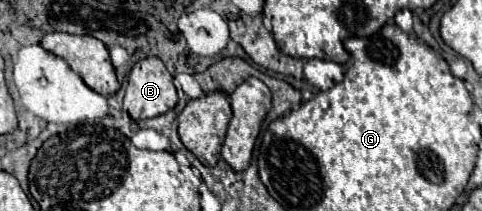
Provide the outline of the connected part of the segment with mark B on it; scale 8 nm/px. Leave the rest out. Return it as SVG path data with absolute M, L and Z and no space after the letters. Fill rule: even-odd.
M146 57L132 67L124 95L124 109L134 121L162 115L176 103L178 95L172 75L158 57Z

